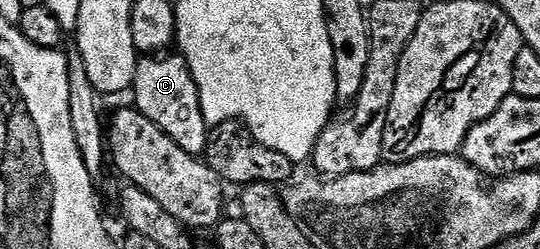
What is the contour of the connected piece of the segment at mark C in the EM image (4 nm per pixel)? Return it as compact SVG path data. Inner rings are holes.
M171 55L143 58L136 63L133 83L135 111L141 113L149 122L156 124L166 136L173 138L173 142L177 142L177 146L181 146L181 150L185 150L189 155L196 158L202 157L204 155L202 152L207 148L205 163L217 173L220 181L228 185L229 183L239 184L238 186L286 185L292 179L290 178L293 171L291 160L261 143L247 129L246 124L238 120L227 120L223 124L214 125L210 129L211 137L207 140L209 126L203 118L195 80L192 79L191 71L187 69L187 62L182 55Z

